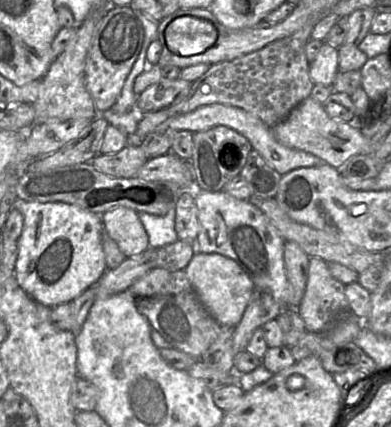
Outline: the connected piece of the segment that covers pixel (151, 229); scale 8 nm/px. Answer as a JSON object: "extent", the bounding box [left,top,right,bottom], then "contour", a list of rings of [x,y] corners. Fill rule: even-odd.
{"extent":[138,209,179,249],"contour":[[[175,209],[166,215],[157,216],[144,212],[138,213],[149,238],[149,247],[158,249],[176,242],[179,238],[175,230]]]}

